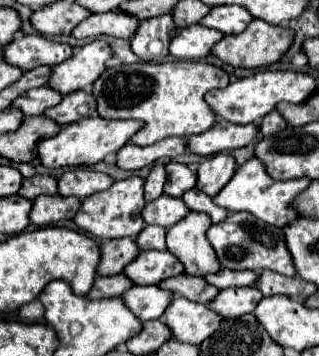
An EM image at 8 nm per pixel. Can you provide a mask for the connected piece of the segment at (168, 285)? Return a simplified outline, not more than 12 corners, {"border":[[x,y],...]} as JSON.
{"border":[[187,274],[159,286],[193,302],[211,302],[219,294],[203,278]]}

